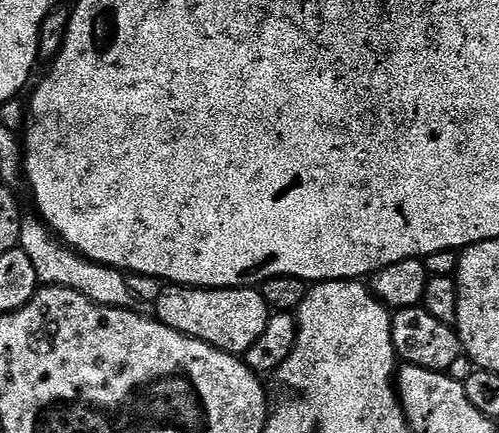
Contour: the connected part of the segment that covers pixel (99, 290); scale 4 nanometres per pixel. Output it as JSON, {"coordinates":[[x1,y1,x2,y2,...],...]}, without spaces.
{"coordinates":[[40,217,25,218,20,249,30,258,31,266,37,274,38,284,47,287,75,289,79,293,83,293,83,297,104,307,123,307,136,312,142,310,143,302,127,285,126,272,96,263,77,254,72,247,68,247,67,244,62,243,60,239,51,234,49,228,45,226,44,219]]}

